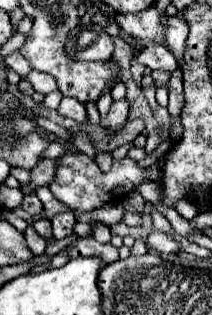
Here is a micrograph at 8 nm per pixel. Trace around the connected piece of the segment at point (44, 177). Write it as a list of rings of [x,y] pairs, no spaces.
[[[41,159],[33,169],[31,169],[31,185],[21,187],[21,191],[27,195],[35,191],[39,185],[49,185],[49,181],[55,177],[57,171],[57,159]]]

